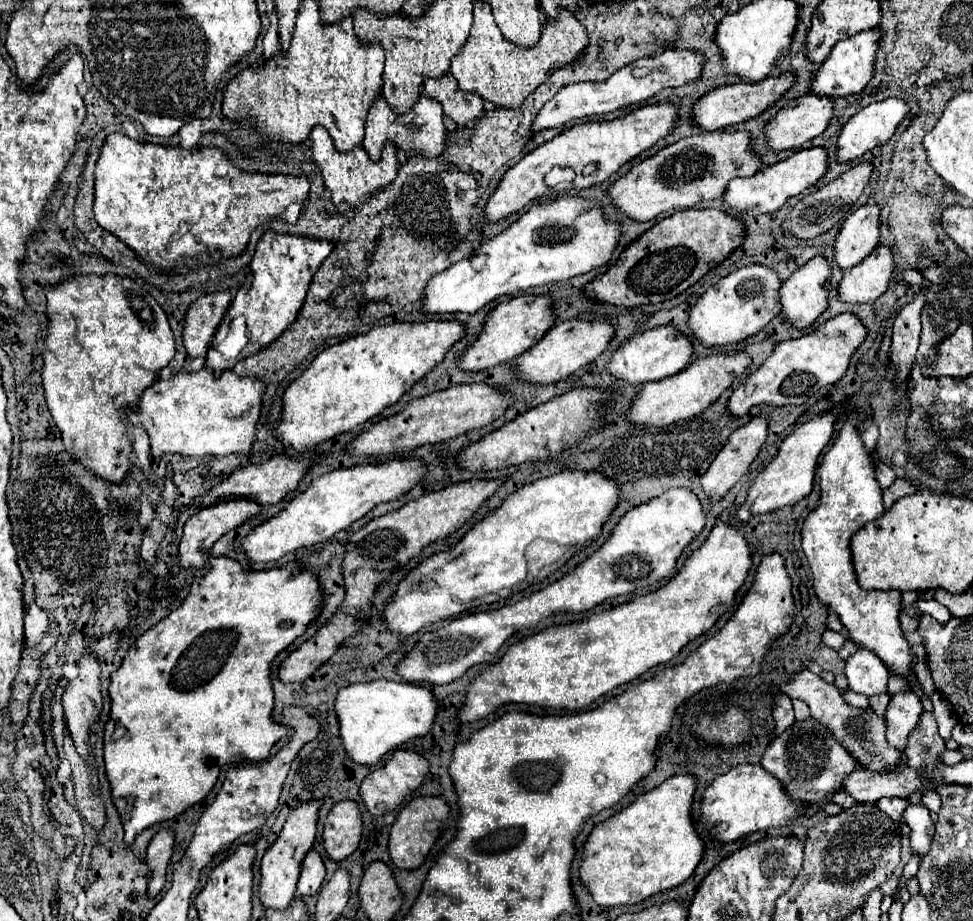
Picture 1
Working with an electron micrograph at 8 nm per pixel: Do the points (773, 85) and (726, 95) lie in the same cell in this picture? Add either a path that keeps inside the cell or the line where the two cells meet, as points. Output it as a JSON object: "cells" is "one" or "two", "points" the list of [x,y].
{"cells":"one","points":[[750,90]]}

